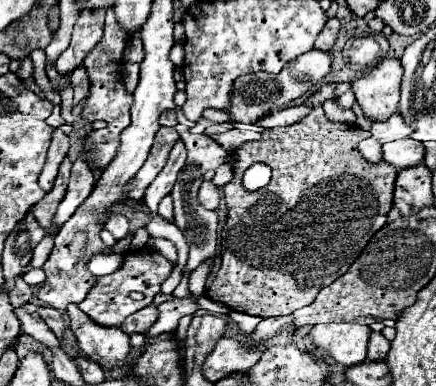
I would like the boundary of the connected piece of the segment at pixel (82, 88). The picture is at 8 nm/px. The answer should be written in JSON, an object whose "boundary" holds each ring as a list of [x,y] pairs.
{"boundary":[[[78,66],[72,74],[70,74],[70,82],[74,86],[74,102],[72,106],[78,106],[86,94],[88,94],[88,88],[90,88],[90,82],[88,82],[88,76],[84,72],[84,66]]]}

